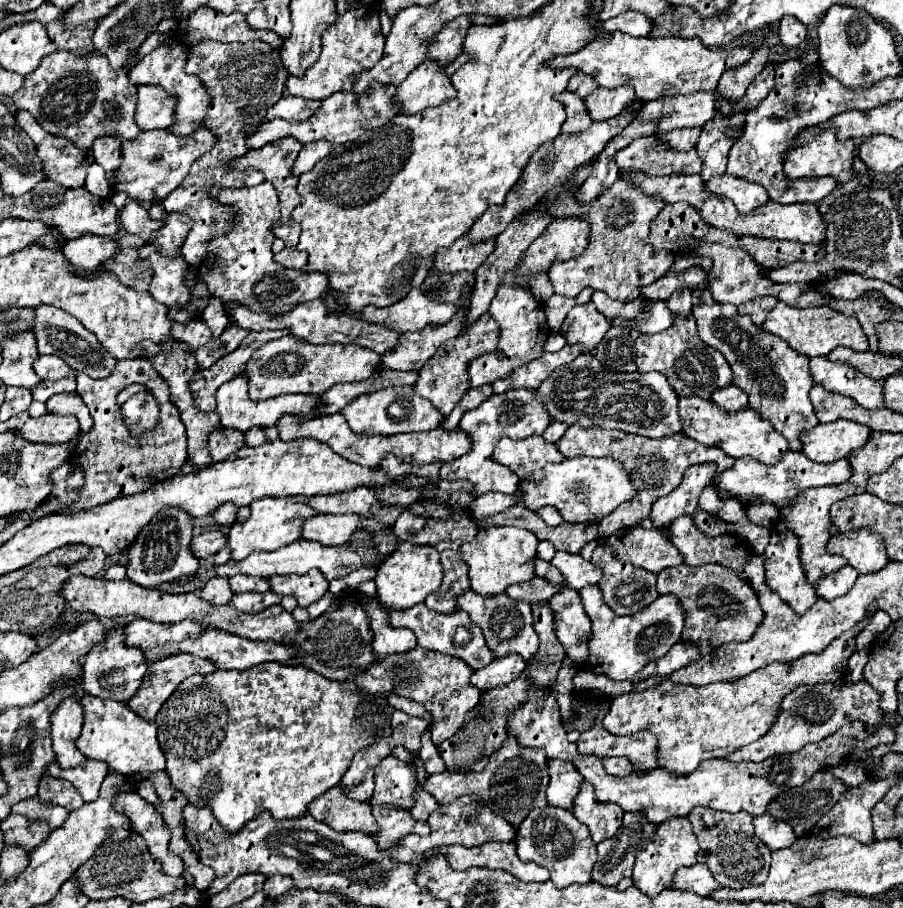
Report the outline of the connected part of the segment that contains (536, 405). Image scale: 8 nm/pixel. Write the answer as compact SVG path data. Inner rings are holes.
M516 389L516 391L506 391L502 395L492 395L476 409L464 413L464 417L460 421L460 429L464 429L464 433L468 433L472 447L460 459L444 463L440 469L440 479L444 479L444 481L470 481L472 489L474 489L472 491L474 497L480 497L488 491L514 493L520 479L508 467L496 463L492 459L492 451L502 437L522 439L522 437L530 437L530 435L542 435L548 425L550 425L548 413L542 407L542 403L534 399L534 389Z

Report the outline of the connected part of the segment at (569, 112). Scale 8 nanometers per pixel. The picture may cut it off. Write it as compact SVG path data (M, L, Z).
M564 91L562 95L556 95L566 107L566 121L562 125L562 135L578 135L580 131L586 131L592 125L592 119L588 117L584 109L584 101L576 97L570 91Z

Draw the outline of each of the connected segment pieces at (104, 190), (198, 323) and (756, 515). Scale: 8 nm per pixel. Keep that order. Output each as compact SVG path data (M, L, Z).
M98 163L88 165L88 175L86 175L84 187L90 189L98 197L108 197L110 195L110 187L108 187L108 181L104 177L104 169Z
M194 319L190 323L172 323L172 337L186 343L190 349L198 349L210 341L212 333L202 319Z
M752 505L752 507L748 507L746 517L750 523L756 523L756 525L770 529L772 523L778 519L778 513L776 513L774 505Z

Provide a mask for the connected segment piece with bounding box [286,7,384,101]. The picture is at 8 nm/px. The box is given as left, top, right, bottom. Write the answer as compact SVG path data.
M360 7L346 11L330 25L322 35L322 53L320 59L302 75L302 77L288 77L286 91L304 99L326 99L338 91L350 91L354 83L356 71L370 69L374 63L380 61L384 51L384 35L380 31L376 11L370 7Z

